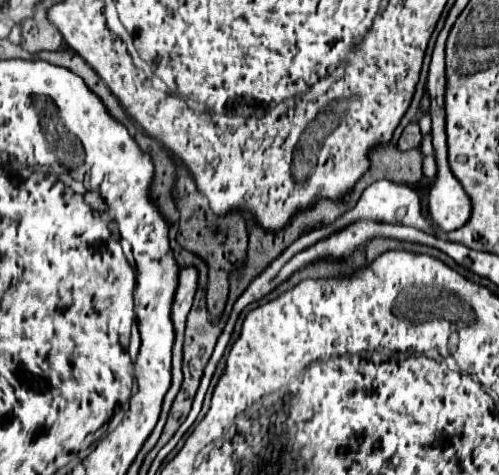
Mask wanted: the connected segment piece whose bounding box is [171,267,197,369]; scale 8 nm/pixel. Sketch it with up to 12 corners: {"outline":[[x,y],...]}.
{"outline":[[195,267],[179,273],[177,293],[171,305],[175,327],[173,369],[179,369],[185,319],[197,291]]}

